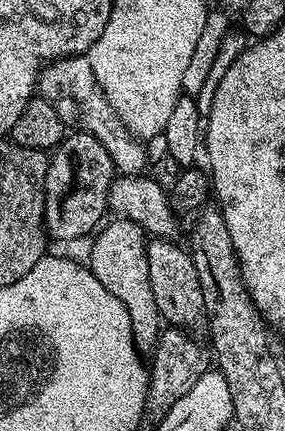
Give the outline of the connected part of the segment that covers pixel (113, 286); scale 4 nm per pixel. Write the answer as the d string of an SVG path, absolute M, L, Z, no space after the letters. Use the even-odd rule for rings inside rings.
M118 216L111 220L107 221L93 237L95 240L90 250L88 267L107 291L113 292L118 300L122 300L123 306L130 313L135 346L140 353L148 354L156 347L156 341L162 330L162 319L157 312L154 292L150 287L146 232L129 218Z

